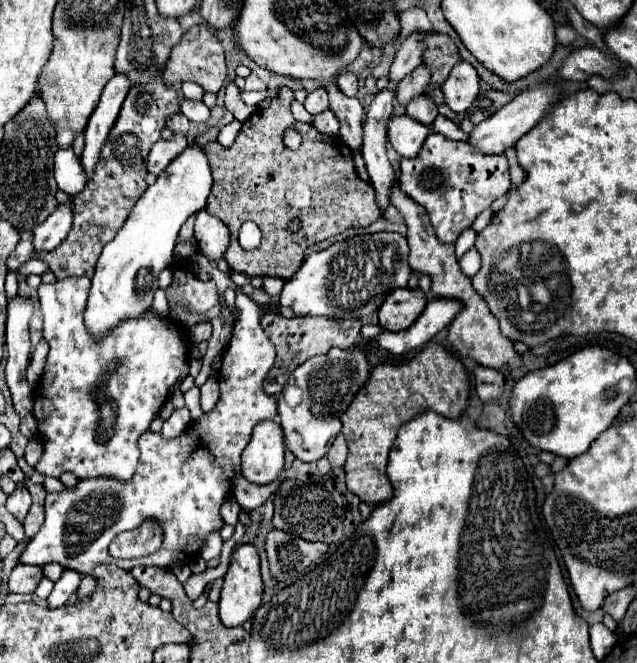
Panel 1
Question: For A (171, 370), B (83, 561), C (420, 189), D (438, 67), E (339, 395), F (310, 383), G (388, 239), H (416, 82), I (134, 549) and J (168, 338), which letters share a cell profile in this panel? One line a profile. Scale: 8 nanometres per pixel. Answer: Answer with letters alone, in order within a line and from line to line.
A J
B
C
D
E F
G
H
I

